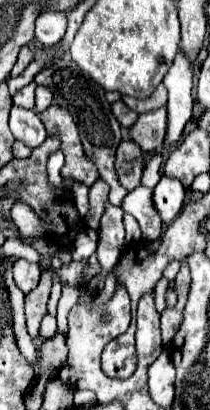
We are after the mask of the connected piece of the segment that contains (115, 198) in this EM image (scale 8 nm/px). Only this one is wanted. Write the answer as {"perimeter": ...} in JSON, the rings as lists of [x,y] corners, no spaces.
{"perimeter":[[[61,56],[47,64],[33,80],[37,86],[49,86],[53,90],[55,104],[67,104],[67,110],[71,116],[75,116],[75,124],[85,148],[85,154],[89,160],[97,166],[99,176],[110,186],[109,201],[117,207],[121,207],[121,202],[128,191],[117,182],[117,174],[113,168],[115,162],[116,148],[121,142],[121,126],[117,118],[111,114],[111,104],[105,100],[105,90],[99,88],[85,72],[77,68],[77,64],[71,60],[71,56]]]}

